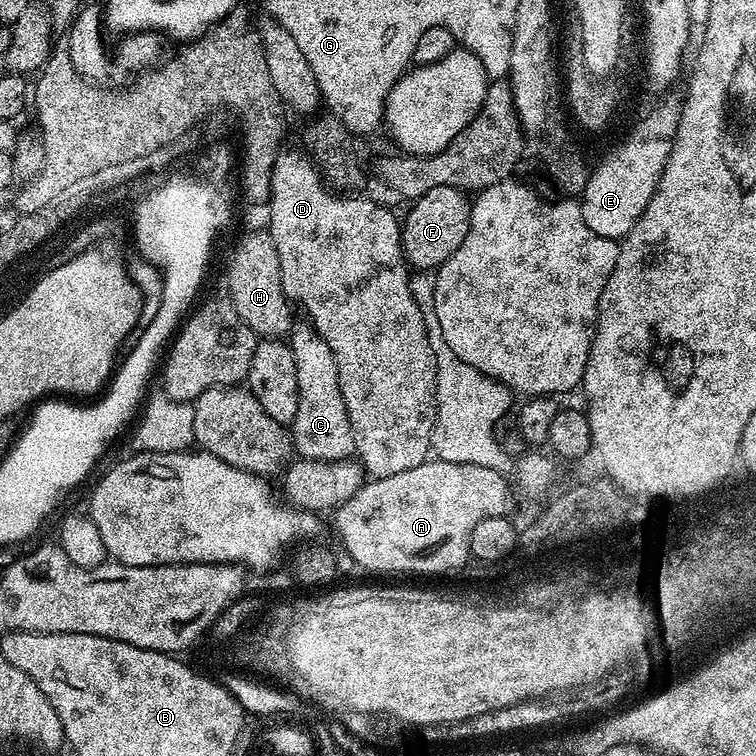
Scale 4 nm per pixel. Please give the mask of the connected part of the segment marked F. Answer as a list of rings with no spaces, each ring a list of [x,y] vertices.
[[[434,186],[434,190],[411,201],[409,208],[412,209],[402,216],[400,225],[400,246],[404,250],[405,261],[416,270],[441,268],[446,262],[446,258],[450,258],[450,254],[454,254],[454,250],[458,250],[458,246],[462,246],[462,238],[466,238],[466,230],[470,230],[472,200],[469,193],[454,186]]]

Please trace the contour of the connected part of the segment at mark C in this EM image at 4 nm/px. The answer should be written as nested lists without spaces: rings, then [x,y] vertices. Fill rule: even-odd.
[[[307,322],[293,323],[290,343],[298,390],[298,414],[290,426],[295,451],[306,460],[349,459],[356,451],[356,443],[338,382],[338,362],[334,362],[334,353]]]

